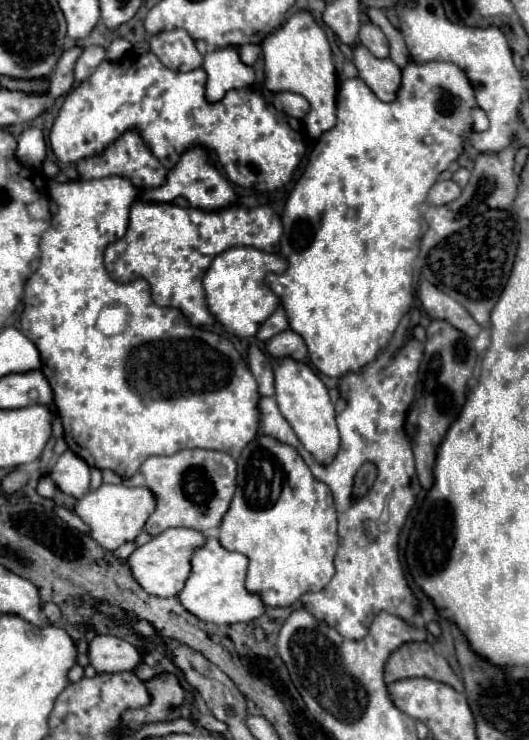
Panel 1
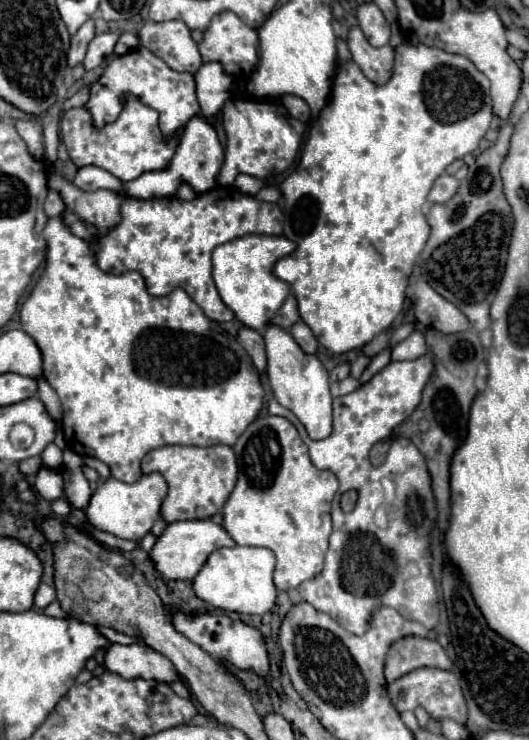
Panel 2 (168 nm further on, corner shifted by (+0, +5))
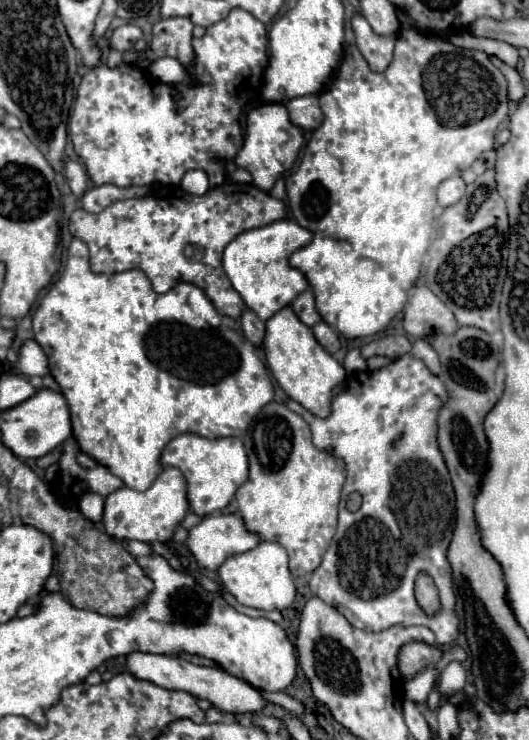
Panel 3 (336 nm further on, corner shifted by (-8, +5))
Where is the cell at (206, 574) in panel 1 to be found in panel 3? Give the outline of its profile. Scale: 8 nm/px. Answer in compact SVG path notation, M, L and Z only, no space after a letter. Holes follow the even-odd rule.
M261 540L257 548L243 554L233 554L221 564L217 574L225 590L233 594L243 606L257 610L285 610L295 600L295 582L287 566L287 552L277 542Z

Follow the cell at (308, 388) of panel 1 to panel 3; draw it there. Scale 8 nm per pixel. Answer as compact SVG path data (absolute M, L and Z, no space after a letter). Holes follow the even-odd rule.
M289 306L267 320L263 348L269 370L273 378L279 382L279 386L287 392L287 396L299 402L303 408L311 410L311 414L315 414L317 418L327 418L327 414L331 414L333 388L341 380L345 380L345 370L329 352L325 352L317 344L311 328L299 322L299 318L293 314Z

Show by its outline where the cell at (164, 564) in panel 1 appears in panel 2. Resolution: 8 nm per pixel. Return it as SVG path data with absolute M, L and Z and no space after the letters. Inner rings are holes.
M183 520L171 522L149 554L165 580L193 580L207 562L209 554L225 546L235 546L235 540L221 524L215 524L213 520Z

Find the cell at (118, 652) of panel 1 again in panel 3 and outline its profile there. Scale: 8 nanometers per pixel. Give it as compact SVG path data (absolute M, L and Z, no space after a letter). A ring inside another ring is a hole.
M131 652L127 654L127 670L139 678L153 682L157 686L163 686L167 690L185 690L191 696L207 698L215 708L221 712L257 712L265 706L265 700L257 688L247 684L245 680L239 680L231 676L229 672L223 672L219 668L207 668L207 666L195 666L183 658L171 656L171 654L143 654L143 652Z

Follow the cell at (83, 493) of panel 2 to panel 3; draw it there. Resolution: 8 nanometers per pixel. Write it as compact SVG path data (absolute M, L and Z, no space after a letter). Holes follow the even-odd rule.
M85 492L79 500L79 510L91 520L91 522L99 522L103 516L103 496L95 494L95 492Z

